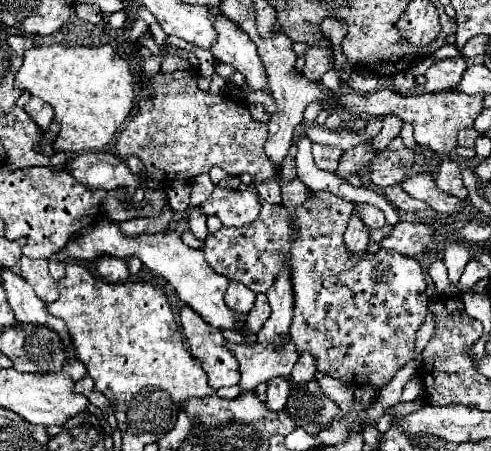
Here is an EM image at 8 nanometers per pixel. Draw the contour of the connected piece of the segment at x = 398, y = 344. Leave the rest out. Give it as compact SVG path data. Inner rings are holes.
M314 191L294 209L294 215L290 215L286 205L264 203L258 219L250 225L222 227L216 233L208 233L204 239L204 253L208 265L216 273L226 275L230 281L236 279L244 283L254 293L266 293L276 281L278 273L288 267L292 271L290 281L294 291L290 339L296 345L296 351L310 353L320 373L328 373L346 385L384 387L390 383L394 373L414 357L414 337L428 311L426 273L416 259L390 249L380 249L374 255L350 253L342 237L352 209L352 201L330 191Z

